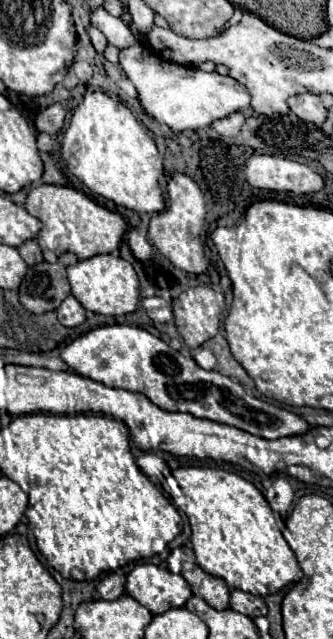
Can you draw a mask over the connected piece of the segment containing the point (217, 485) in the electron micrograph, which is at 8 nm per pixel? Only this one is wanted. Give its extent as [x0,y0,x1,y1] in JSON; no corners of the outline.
[166,468,303,596]

